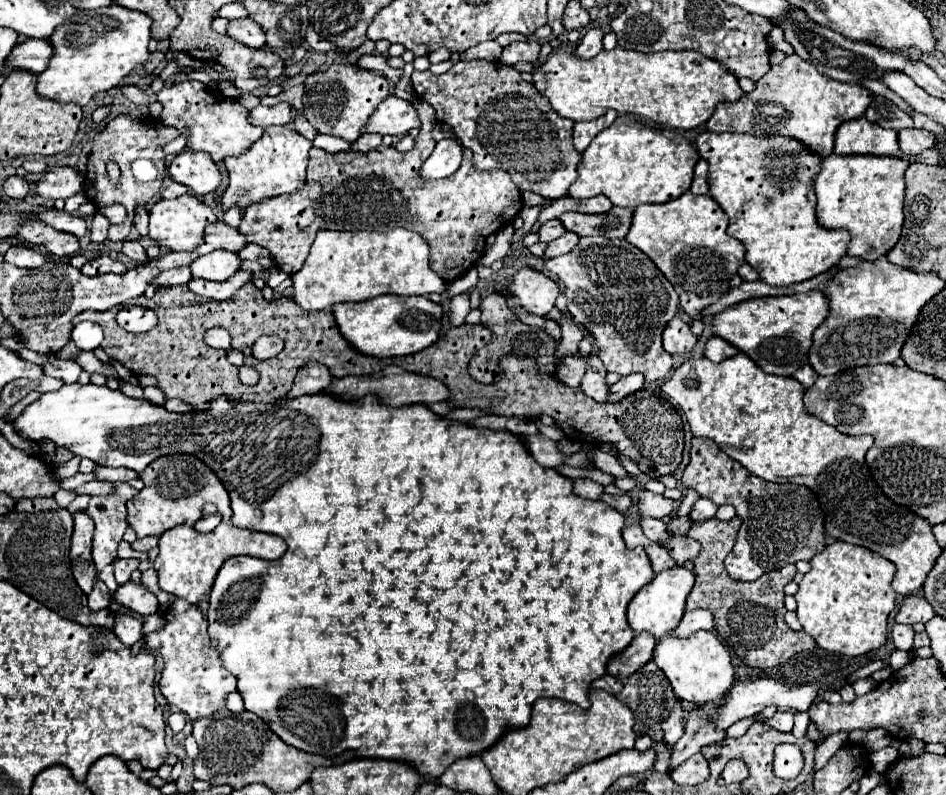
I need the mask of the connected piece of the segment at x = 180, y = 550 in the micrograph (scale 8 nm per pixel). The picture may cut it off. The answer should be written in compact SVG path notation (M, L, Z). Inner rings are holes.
M221 522L209 534L199 534L195 528L185 526L185 524L175 526L173 530L167 530L159 538L159 548L161 548L159 556L155 558L159 586L165 592L169 592L177 598L185 598L187 602L195 604L203 596L209 596L211 586L215 582L215 576L227 558L247 554L247 556L255 556L255 558L263 558L263 560L277 560L285 554L287 544L275 534L243 530L243 528L237 528L229 522Z

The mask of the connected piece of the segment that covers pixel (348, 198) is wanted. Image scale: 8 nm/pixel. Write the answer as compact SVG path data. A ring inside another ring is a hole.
M417 102L415 104L417 112L421 114L423 126L419 136L415 138L415 146L409 152L397 152L393 146L379 146L379 150L373 150L369 154L361 154L355 150L347 152L337 152L329 154L319 148L311 148L309 152L309 166L307 166L307 182L305 188L281 196L281 198L269 198L261 202L261 206L249 206L245 210L239 232L245 234L247 242L259 244L271 252L273 264L283 270L285 274L295 274L301 270L309 248L315 240L317 230L349 230L349 232L359 232L359 230L379 230L379 232L389 232L391 228L407 228L411 232L417 232L425 238L425 242L431 248L429 254L429 266L433 272L437 272L445 282L453 282L459 276L465 274L465 270L477 266L479 258L485 252L483 240L489 234L495 234L501 230L505 224L513 220L513 216L521 210L521 192L509 178L505 170L477 170L471 162L471 150L465 150L461 168L443 180L423 180L419 176L421 164L429 158L433 152L433 138L431 138L431 128L435 122L435 110L427 102Z

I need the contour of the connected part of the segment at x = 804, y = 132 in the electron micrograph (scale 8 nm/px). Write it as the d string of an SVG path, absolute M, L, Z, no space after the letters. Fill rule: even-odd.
M791 54L785 56L781 64L771 66L771 70L757 82L757 88L745 94L739 102L719 104L705 128L707 132L743 132L751 136L781 134L799 140L809 152L827 158L833 152L835 130L847 120L861 118L871 100L871 90L831 80L829 76L819 74L813 64Z

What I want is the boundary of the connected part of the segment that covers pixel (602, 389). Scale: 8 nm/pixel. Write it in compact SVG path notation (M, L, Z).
M589 354L589 360L587 360L589 368L585 370L585 376L581 380L581 390L597 400L597 402L605 402L605 398L609 398L609 386L605 384L605 368L603 368L603 362L599 360L599 356L595 354Z

